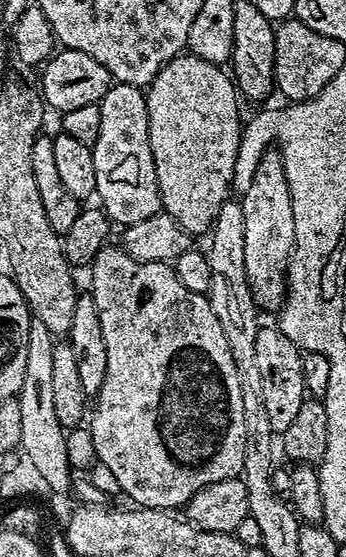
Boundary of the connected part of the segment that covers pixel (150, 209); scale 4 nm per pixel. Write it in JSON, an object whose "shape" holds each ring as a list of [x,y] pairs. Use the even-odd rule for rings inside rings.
{"shape":[[[115,83],[98,106],[101,124],[97,139],[92,145],[98,204],[116,226],[119,224],[119,227],[126,227],[141,223],[141,219],[157,215],[163,207],[156,164],[153,163],[152,147],[149,143],[146,94],[136,85]]]}

